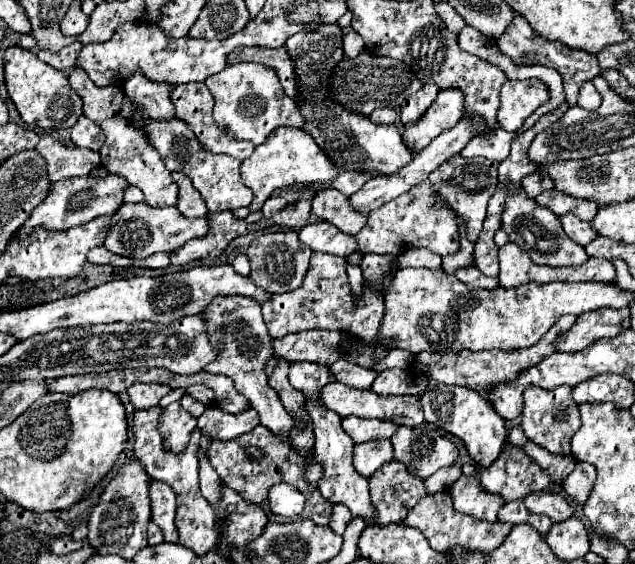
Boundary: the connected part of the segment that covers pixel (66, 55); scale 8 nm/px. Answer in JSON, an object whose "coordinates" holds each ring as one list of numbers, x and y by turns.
{"coordinates":[[76,41,74,45,66,45,64,49,60,49,60,51,56,51,56,53,50,53,50,51,46,51,46,49,40,49,40,51,38,51,38,59,44,61,44,63,48,63,48,65,52,65,52,67,58,69,58,71,68,73,68,71,76,65,76,55,80,53,80,47,82,47,82,45]]}

